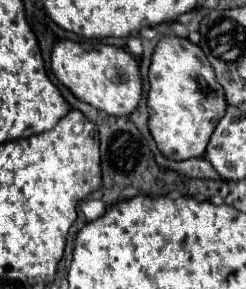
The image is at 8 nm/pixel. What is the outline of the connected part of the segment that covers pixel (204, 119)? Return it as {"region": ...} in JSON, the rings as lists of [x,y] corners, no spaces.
{"region":[[[175,35],[161,37],[153,51],[147,105],[153,111],[153,115],[149,115],[151,137],[155,139],[157,149],[173,161],[203,157],[215,123],[219,123],[227,107],[225,91],[217,83],[203,51],[189,39]]]}

